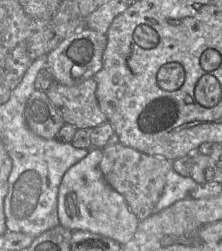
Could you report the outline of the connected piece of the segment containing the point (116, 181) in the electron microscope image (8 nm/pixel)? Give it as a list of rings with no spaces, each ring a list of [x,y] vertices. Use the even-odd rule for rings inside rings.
[[[120,142],[107,144],[102,151],[99,167],[106,182],[124,197],[130,210],[140,221],[149,217],[164,190],[172,162],[145,154]]]

